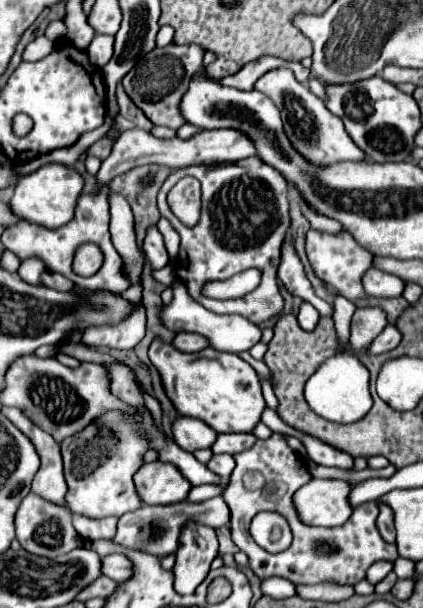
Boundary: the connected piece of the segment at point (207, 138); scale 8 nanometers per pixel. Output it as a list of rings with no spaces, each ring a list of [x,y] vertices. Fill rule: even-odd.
[[[138,127],[134,129],[126,129],[112,145],[110,157],[106,157],[102,161],[102,167],[98,171],[98,181],[108,183],[114,177],[126,173],[128,169],[136,167],[136,165],[146,165],[146,163],[162,163],[168,165],[172,169],[178,167],[188,167],[194,163],[222,163],[222,161],[238,161],[238,159],[246,159],[250,155],[256,155],[254,143],[250,141],[250,137],[246,137],[246,133],[238,133],[238,129],[214,129],[214,131],[202,131],[198,135],[194,135],[192,139],[158,139],[154,135],[150,135],[148,131],[142,131]]]

